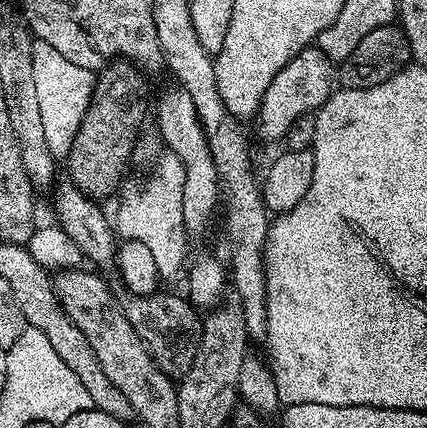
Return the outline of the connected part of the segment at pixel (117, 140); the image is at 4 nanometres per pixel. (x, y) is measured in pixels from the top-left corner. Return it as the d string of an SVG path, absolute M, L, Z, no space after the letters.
M120 57L98 72L89 109L85 109L85 117L81 117L73 145L65 156L66 178L81 189L81 193L96 201L104 201L118 189L135 147L135 134L143 118L149 115L147 83L135 66L134 62Z

